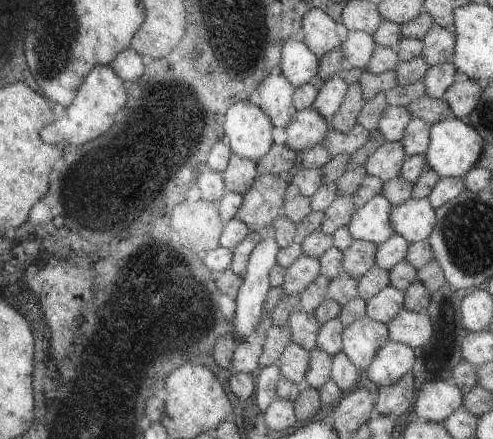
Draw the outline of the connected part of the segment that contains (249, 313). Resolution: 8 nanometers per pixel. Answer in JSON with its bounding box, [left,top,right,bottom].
[232,228,279,340]

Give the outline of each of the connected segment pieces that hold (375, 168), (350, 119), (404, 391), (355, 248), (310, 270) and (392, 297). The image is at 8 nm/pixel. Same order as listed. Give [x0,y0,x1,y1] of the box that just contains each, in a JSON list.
[[362,141,405,182],[328,81,364,132],[371,372,414,416],[340,240,376,279],[281,255,319,295],[365,285,403,324]]

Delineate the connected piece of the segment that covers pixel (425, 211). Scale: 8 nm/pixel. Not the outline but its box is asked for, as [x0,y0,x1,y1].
[389,197,434,243]

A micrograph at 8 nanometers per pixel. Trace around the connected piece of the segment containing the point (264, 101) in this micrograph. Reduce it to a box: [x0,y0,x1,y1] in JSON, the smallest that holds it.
[256,74,296,128]

